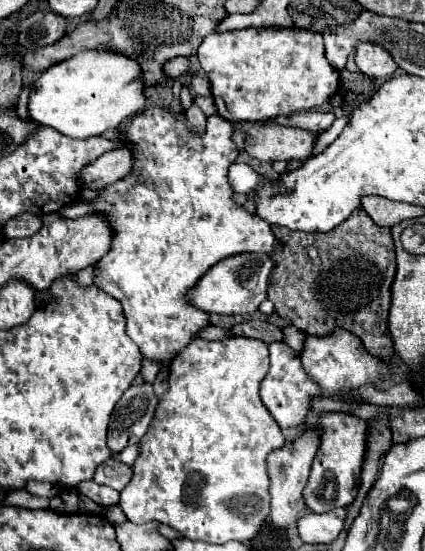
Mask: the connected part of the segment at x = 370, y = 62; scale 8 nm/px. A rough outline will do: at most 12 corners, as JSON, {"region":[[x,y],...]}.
{"region":[[359,41],[355,63],[371,79],[397,69],[391,53]]}

